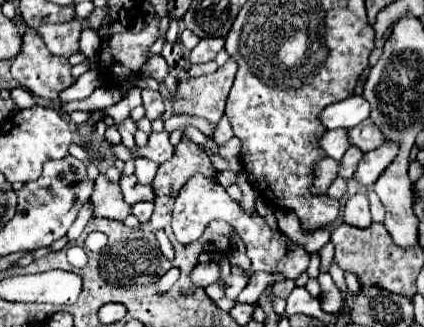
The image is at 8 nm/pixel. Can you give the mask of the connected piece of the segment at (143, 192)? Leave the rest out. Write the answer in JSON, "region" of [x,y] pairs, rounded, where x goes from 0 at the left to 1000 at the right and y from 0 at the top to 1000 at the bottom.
{"region":[[[307,535],[307,541],[288,541],[283,547],[283,572],[288,572],[288,596],[292,596],[292,615],[316,627],[325,615],[363,615],[368,602],[368,584],[358,566],[335,566],[321,535]]]}

